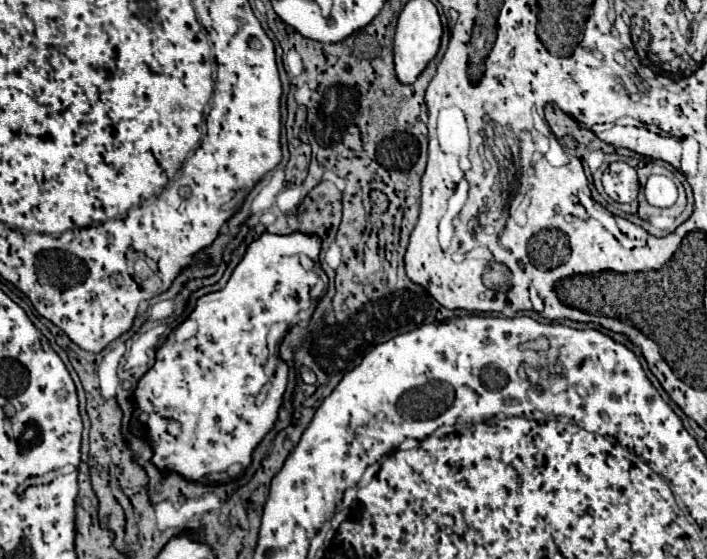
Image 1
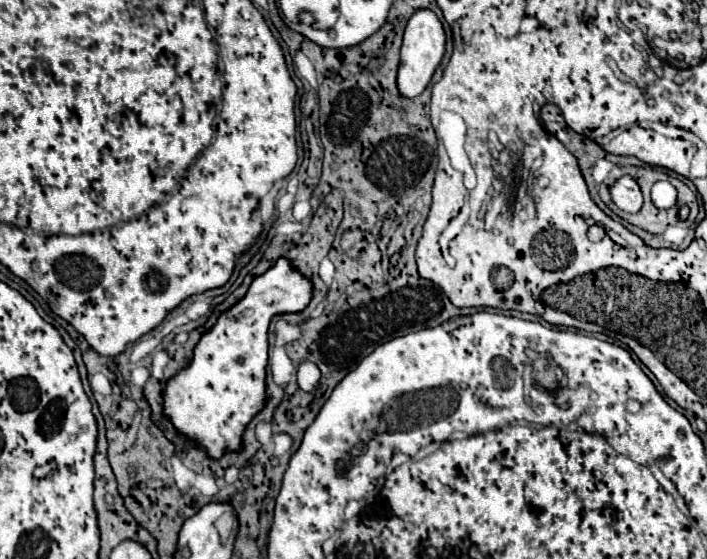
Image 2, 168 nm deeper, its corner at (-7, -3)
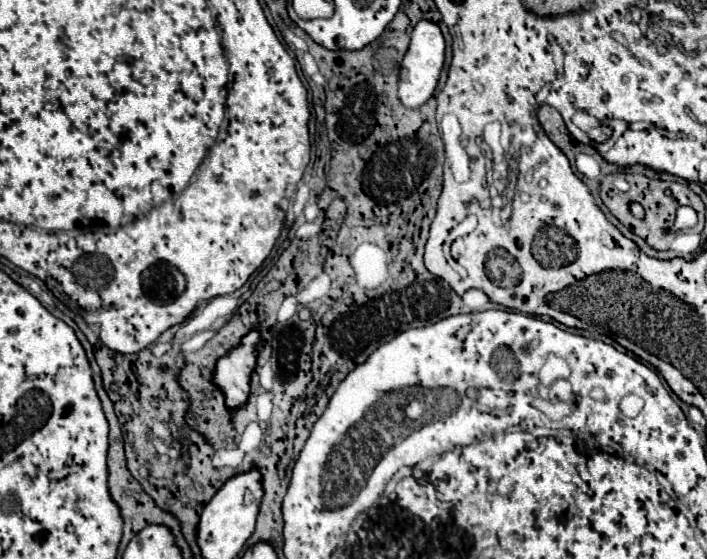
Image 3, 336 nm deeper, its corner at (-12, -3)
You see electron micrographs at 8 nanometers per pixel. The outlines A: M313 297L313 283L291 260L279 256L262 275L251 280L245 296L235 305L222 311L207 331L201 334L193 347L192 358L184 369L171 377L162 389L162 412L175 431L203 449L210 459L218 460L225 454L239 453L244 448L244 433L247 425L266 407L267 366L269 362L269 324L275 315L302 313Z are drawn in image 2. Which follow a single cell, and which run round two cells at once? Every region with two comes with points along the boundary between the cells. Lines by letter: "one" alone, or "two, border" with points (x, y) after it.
A: one

